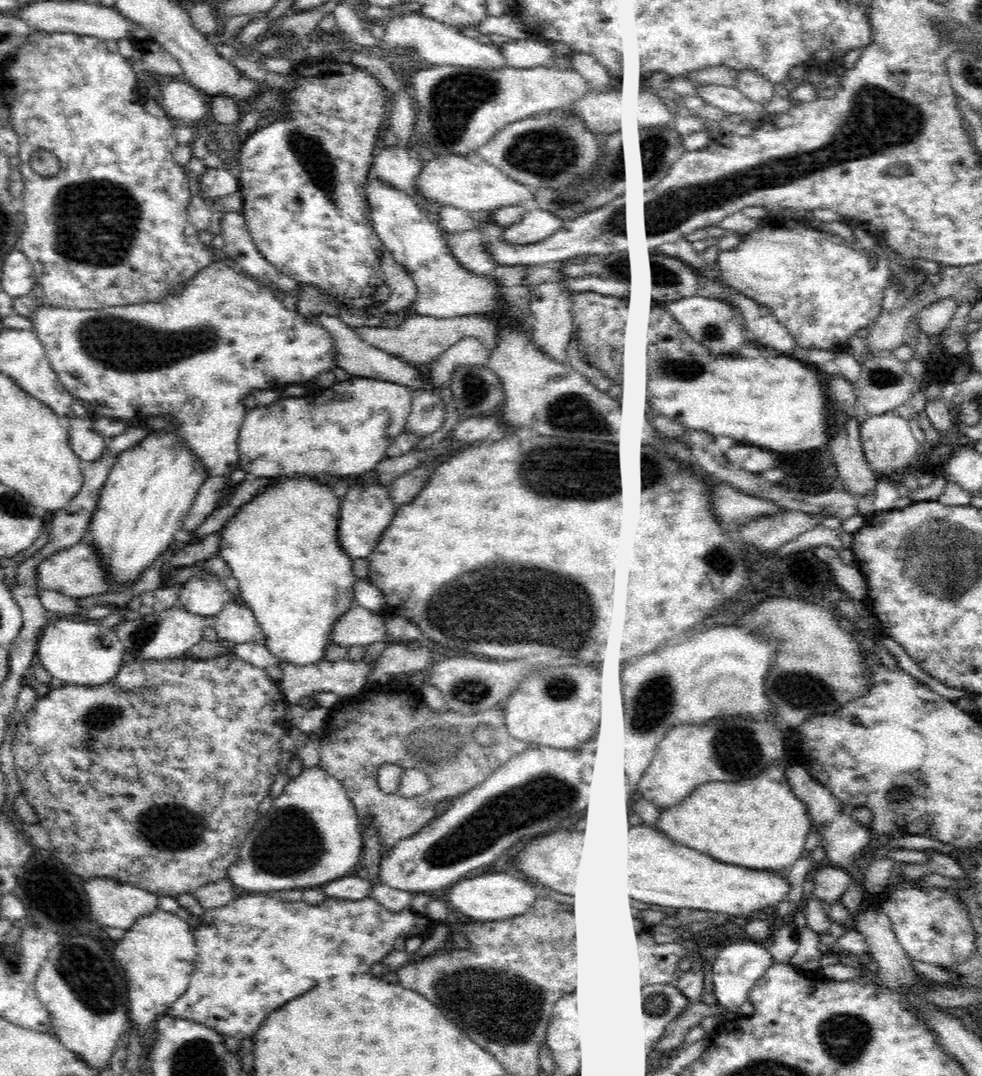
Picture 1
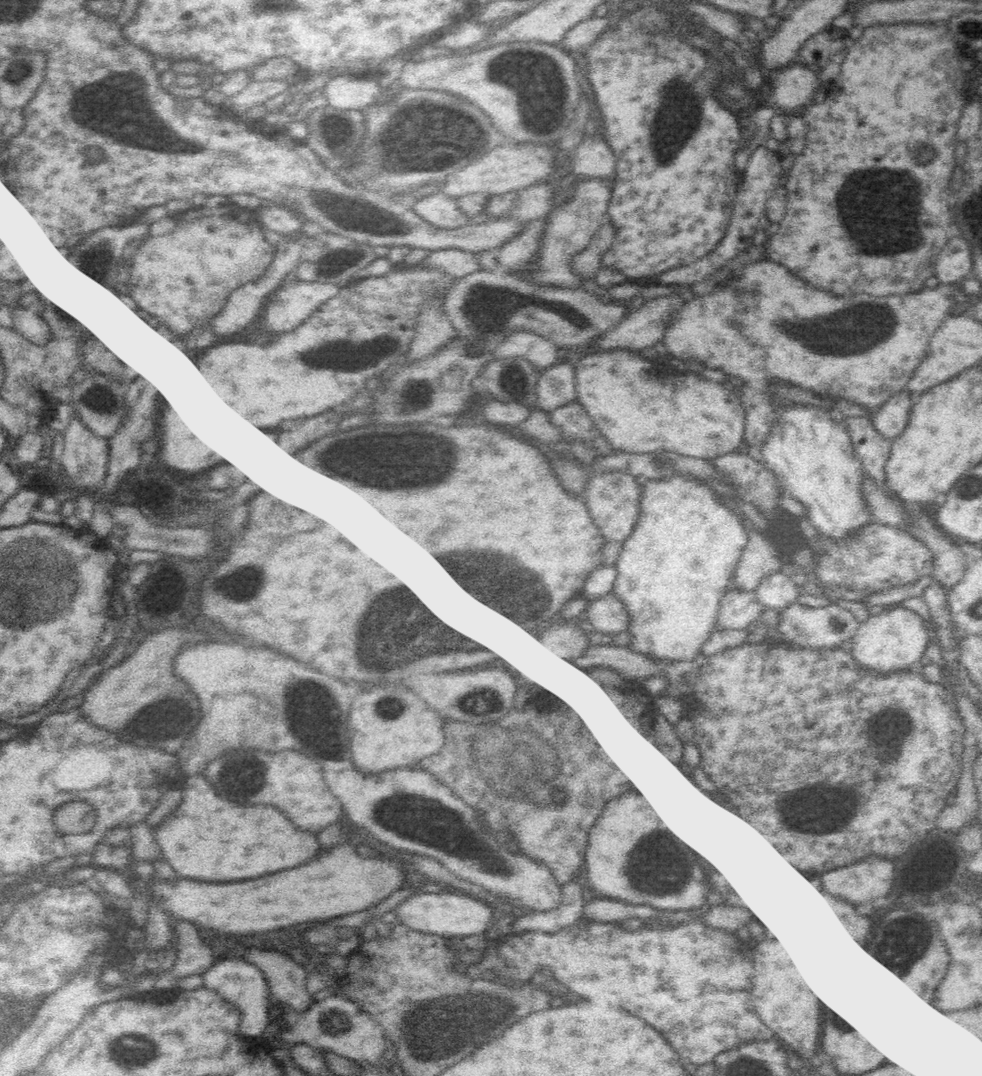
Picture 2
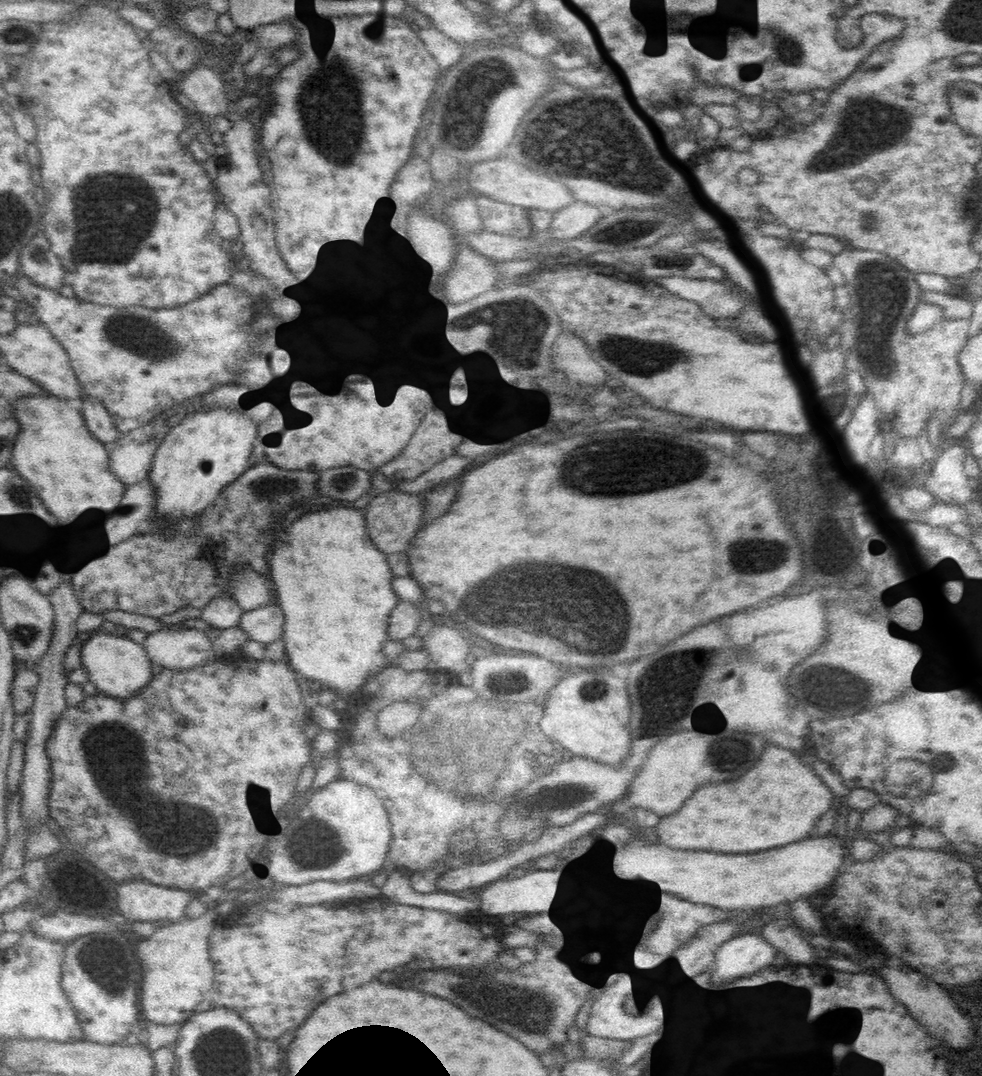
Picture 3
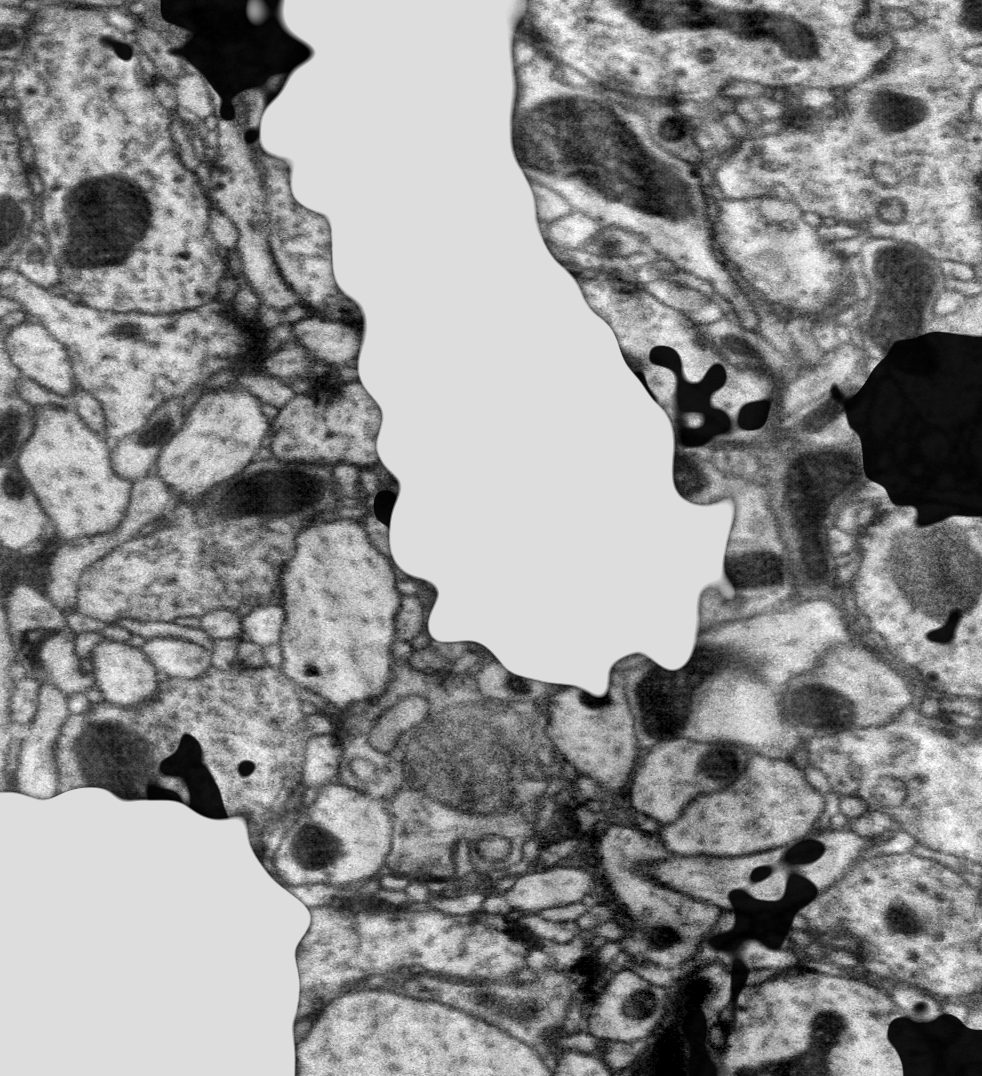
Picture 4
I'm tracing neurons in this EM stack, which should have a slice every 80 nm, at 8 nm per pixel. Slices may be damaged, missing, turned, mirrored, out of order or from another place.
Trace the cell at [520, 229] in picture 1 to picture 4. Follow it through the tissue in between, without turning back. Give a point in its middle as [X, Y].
[575, 231]

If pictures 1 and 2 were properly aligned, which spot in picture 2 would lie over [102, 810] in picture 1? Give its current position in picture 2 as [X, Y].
[881, 789]

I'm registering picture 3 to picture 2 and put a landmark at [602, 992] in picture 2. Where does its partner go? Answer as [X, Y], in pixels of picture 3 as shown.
[363, 969]

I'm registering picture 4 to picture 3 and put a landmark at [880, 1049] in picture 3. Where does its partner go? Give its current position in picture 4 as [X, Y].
[873, 1053]

